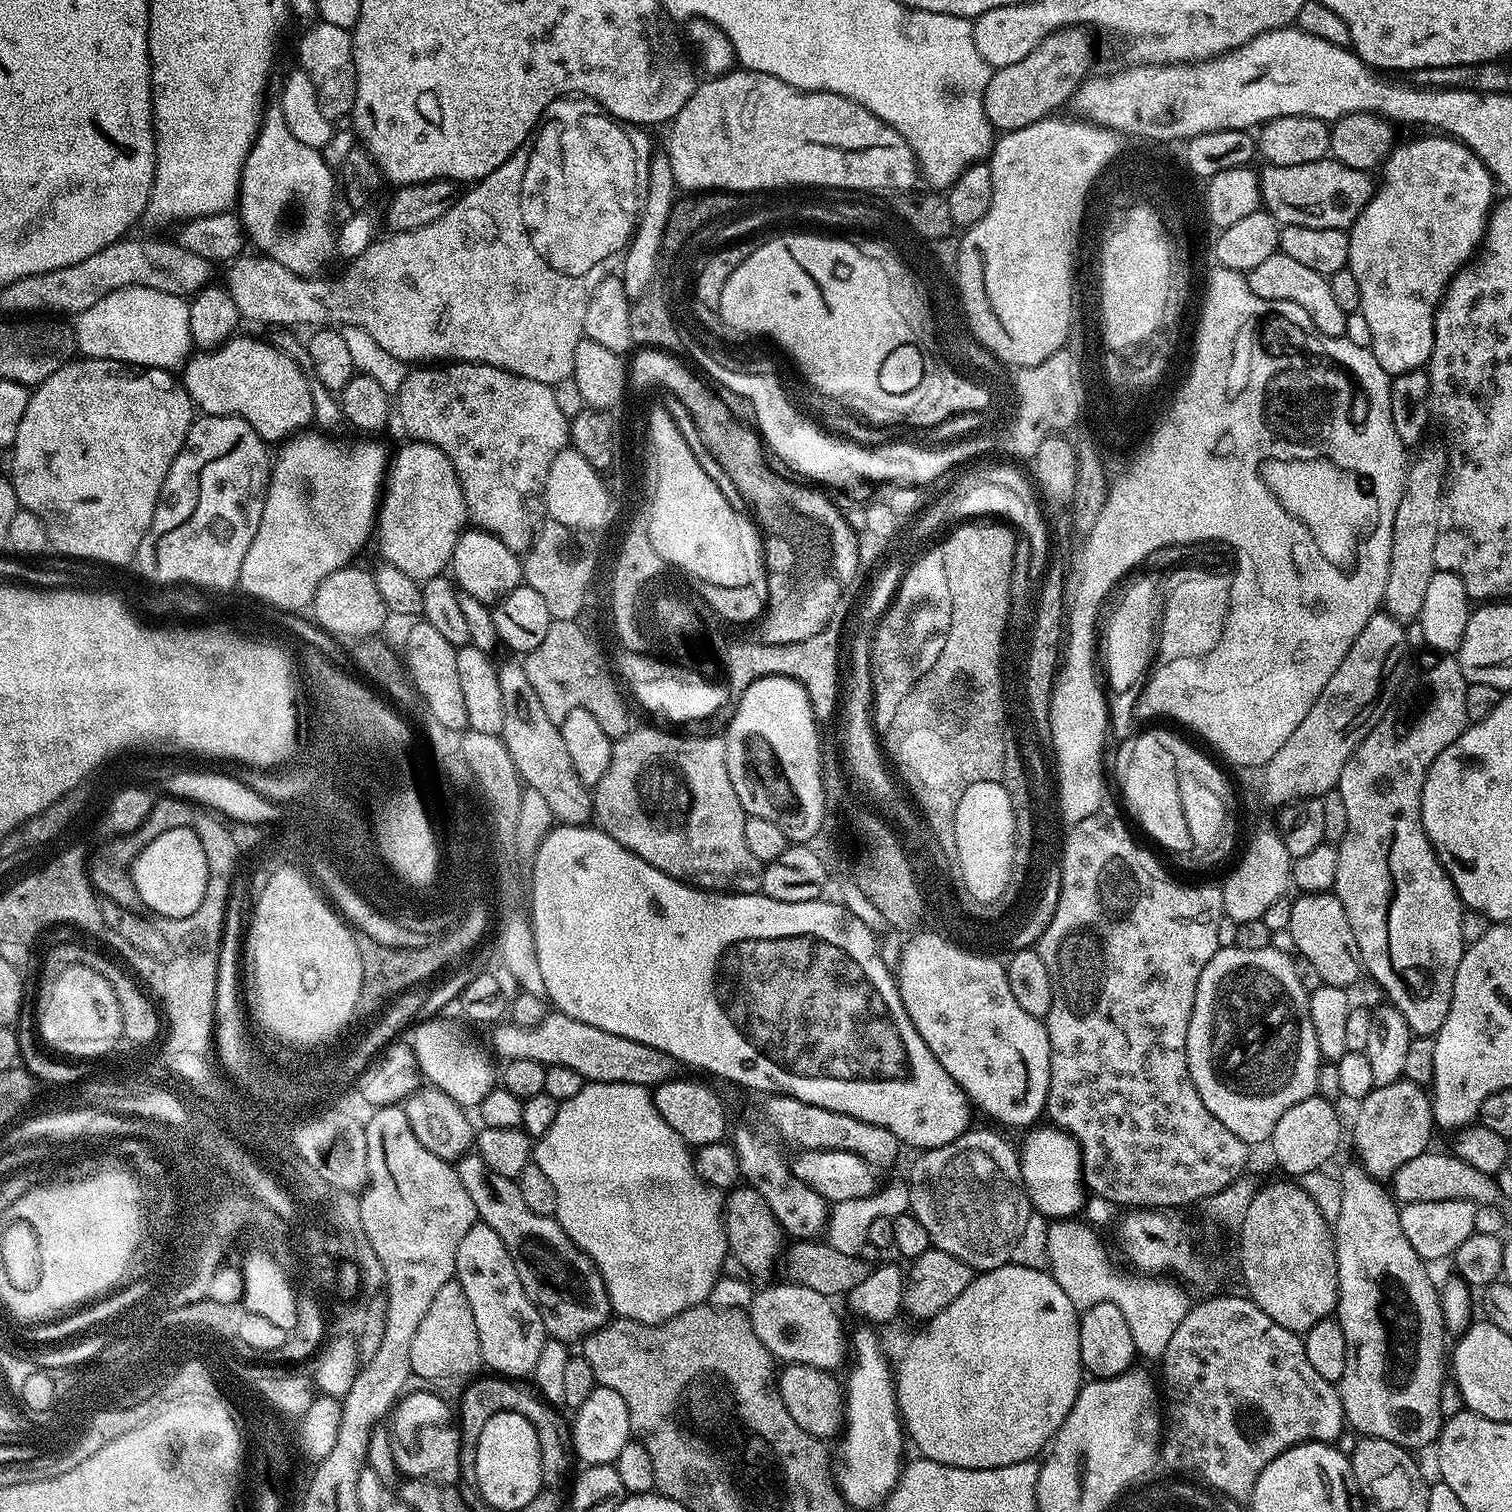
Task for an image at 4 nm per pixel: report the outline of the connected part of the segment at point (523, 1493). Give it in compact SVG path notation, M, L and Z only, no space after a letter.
M513 1412L494 1414L482 1429L481 1437L478 1438L477 1451L480 1453L480 1466L484 1468L488 1480L500 1482L500 1486L502 1486L502 1506L514 1508L514 1506L524 1504L526 1500L529 1500L529 1496L537 1491L537 1481L542 1474L538 1434L534 1430L534 1426L522 1414Z

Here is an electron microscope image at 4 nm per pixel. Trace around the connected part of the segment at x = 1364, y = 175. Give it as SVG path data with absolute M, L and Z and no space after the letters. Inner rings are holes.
M1331 158L1298 166L1268 164L1258 175L1263 207L1281 225L1351 229L1374 191L1374 180L1365 169L1351 168Z

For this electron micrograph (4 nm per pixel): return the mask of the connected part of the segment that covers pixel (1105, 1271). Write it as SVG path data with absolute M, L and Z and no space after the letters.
M1056 1218L1049 1223L1046 1238L1047 1271L1062 1286L1066 1298L1077 1310L1093 1308L1096 1304L1110 1302L1122 1310L1126 1326L1130 1326L1130 1338L1134 1338L1137 1353L1148 1360L1159 1361L1164 1355L1170 1338L1182 1318L1186 1318L1190 1299L1176 1284L1164 1280L1168 1278L1149 1278L1144 1274L1127 1276L1112 1265L1102 1241L1096 1237L1097 1229L1076 1218Z

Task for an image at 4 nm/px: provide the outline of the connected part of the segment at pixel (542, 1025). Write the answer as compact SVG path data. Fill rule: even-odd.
M549 1011L548 1017L538 1022L538 1026L520 1028L517 1024L504 1022L496 1030L496 1048L504 1055L505 1061L530 1058L530 1062L545 1066L570 1066L570 1070L578 1070L578 1074L582 1074L585 1082L626 1082L651 1089L664 1084L673 1075L674 1061L662 1050L634 1042L634 1038L622 1038L618 1034L598 1030L598 1026L578 1022L564 1012Z

